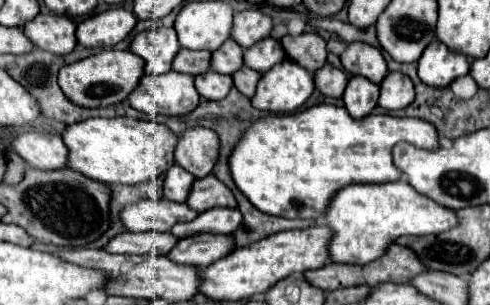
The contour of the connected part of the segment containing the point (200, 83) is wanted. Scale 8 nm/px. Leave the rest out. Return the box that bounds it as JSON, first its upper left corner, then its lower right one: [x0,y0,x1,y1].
[195,71,233,101]

